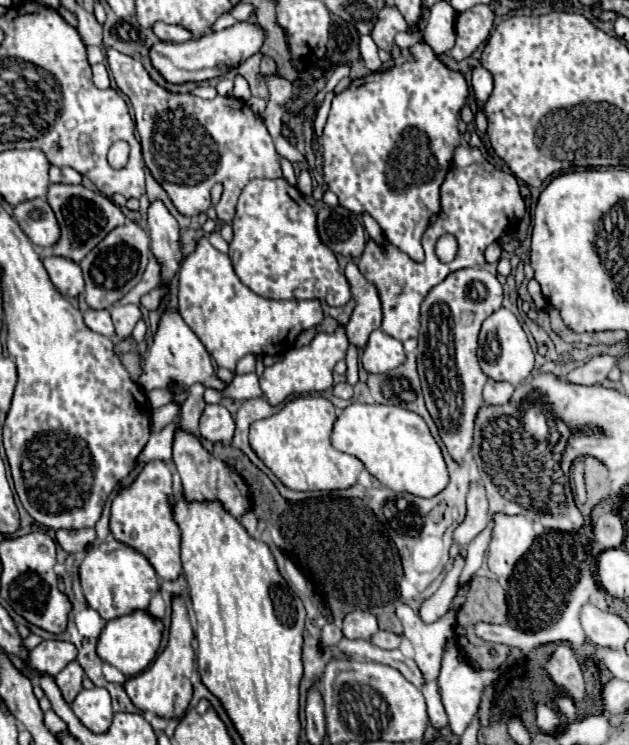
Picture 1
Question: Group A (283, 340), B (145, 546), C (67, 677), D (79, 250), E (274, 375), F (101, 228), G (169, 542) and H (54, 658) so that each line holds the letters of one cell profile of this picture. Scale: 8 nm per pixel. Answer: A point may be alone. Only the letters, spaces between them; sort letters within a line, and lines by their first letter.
A
B G
C
D F
E
H

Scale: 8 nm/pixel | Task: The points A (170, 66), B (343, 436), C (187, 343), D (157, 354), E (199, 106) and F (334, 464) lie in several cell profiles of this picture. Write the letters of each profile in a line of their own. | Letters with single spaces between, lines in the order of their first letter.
A
B
C D
E
F

